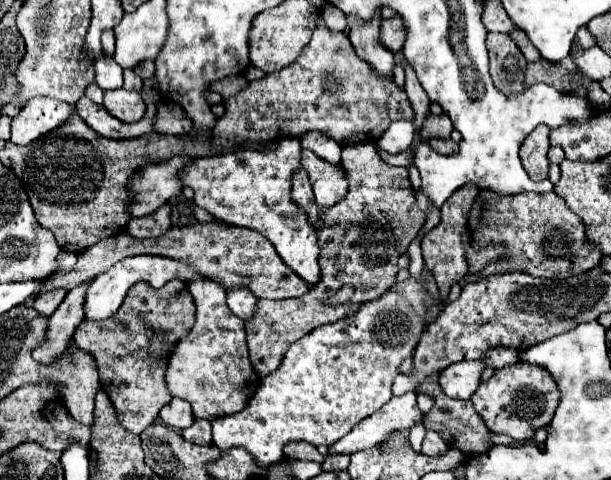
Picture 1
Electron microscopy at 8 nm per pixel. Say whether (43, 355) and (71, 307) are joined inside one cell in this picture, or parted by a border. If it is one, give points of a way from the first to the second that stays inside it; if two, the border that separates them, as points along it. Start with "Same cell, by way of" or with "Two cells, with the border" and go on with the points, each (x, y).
Same cell, by way of (70, 321)

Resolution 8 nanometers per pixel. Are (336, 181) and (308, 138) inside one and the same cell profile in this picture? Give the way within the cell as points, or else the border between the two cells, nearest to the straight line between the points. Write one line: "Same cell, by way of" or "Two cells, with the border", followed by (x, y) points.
Two cells, with the border (302, 148), (314, 151), (322, 160), (332, 163), (333, 165), (338, 165), (340, 162), (342, 162)

